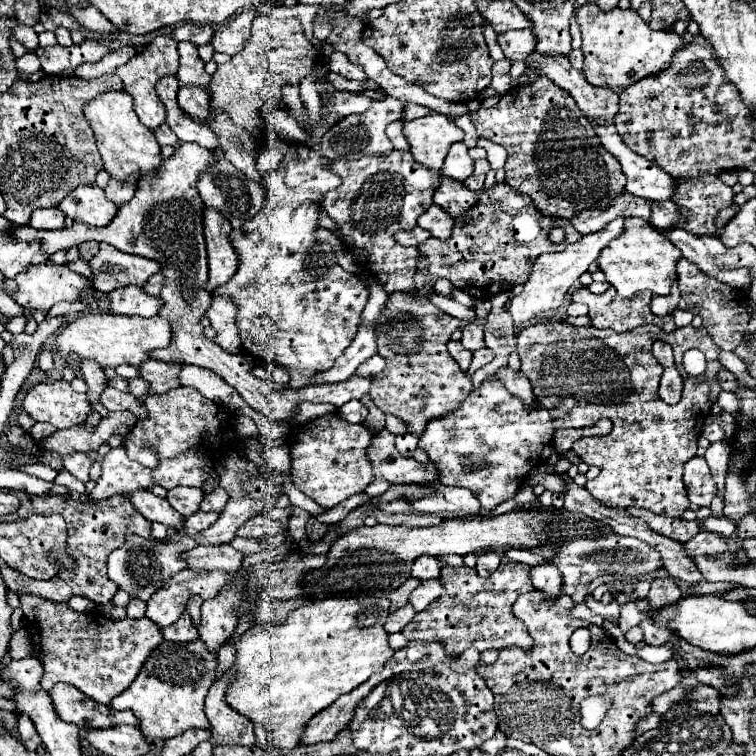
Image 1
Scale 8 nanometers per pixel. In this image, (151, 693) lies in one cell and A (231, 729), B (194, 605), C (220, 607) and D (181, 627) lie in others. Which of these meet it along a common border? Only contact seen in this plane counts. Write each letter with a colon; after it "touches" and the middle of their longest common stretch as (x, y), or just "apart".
A: touches (203, 706)
B: apart
C: touches (207, 647)
D: touches (180, 642)

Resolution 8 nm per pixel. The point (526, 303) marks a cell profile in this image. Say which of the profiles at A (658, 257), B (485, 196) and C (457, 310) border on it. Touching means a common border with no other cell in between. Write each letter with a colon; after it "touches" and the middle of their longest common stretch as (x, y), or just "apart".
A: touches (611, 239)
B: touches (547, 252)
C: apart

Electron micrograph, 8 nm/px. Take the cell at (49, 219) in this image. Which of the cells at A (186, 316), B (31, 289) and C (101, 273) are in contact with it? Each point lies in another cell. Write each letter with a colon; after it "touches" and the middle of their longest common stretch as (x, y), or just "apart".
A: touches (44, 229)
B: apart
C: apart

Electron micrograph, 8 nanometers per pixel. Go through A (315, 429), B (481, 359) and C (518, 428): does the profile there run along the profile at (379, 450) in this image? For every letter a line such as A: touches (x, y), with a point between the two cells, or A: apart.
A: touches (368, 459)
B: apart
C: touches (436, 468)

